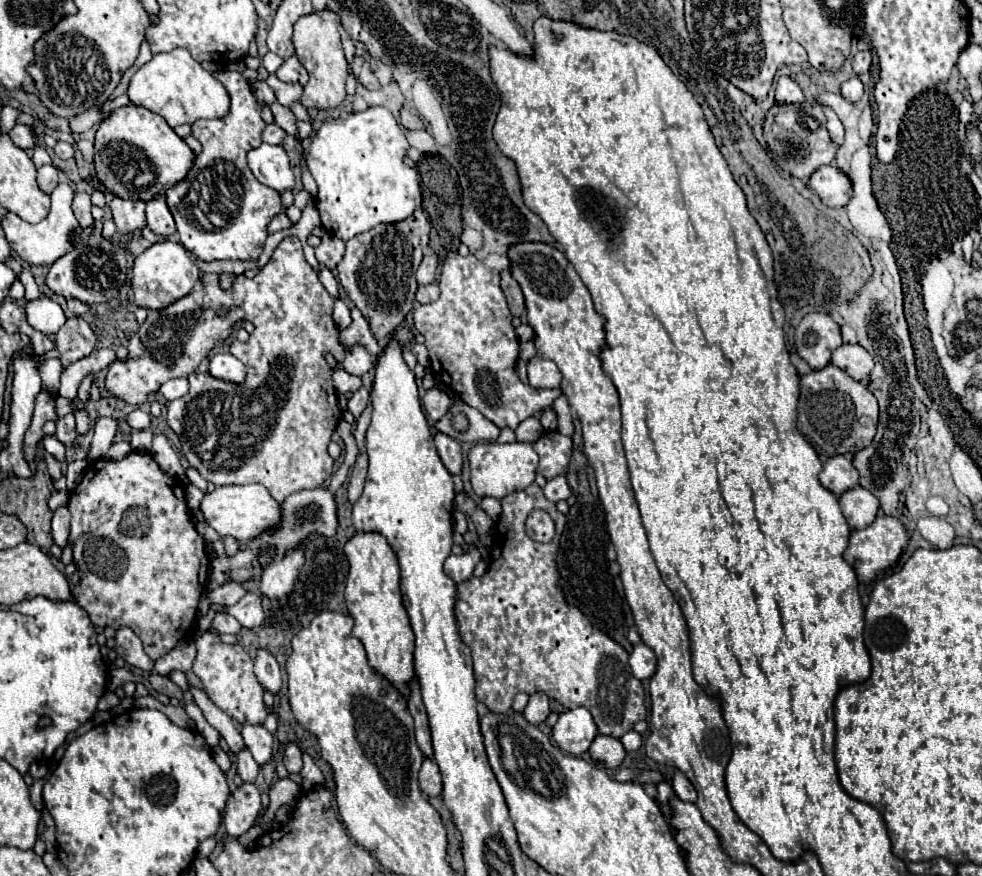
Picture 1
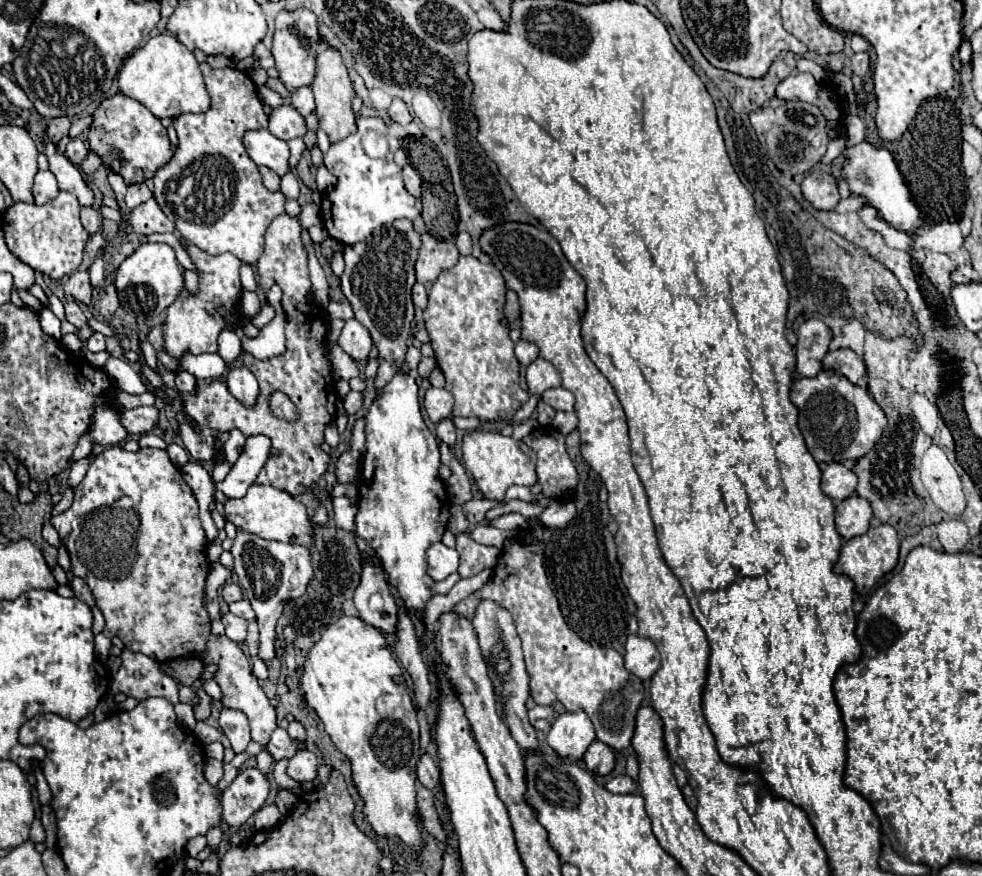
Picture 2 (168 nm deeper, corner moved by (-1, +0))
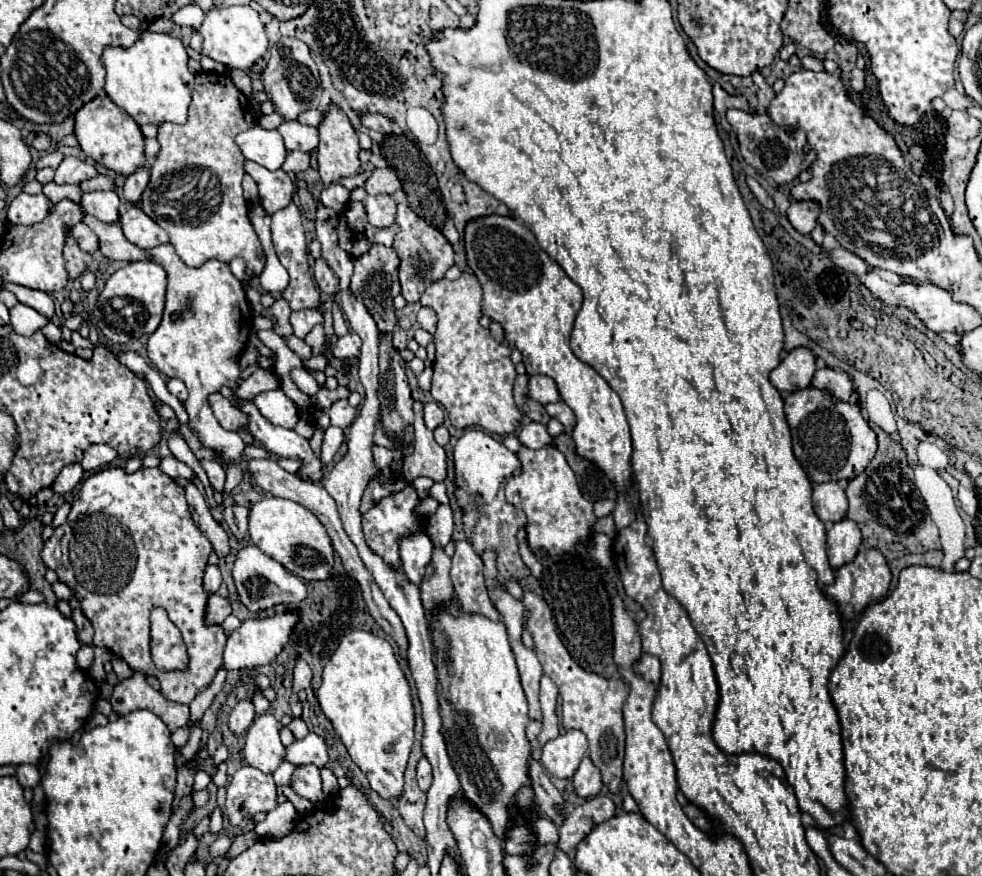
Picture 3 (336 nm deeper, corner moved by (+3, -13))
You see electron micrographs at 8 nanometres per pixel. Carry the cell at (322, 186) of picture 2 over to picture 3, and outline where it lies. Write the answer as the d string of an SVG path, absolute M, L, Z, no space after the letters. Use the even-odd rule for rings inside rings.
M389 167L385 169L375 169L365 181L363 187L367 189L369 195L381 195L381 193L389 193L393 195L397 189L401 189L401 181L395 175L395 171L391 171Z

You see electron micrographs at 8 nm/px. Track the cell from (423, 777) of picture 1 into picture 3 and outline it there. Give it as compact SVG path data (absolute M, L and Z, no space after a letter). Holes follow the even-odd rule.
M421 757L421 761L417 763L417 783L421 791L427 791L431 785L431 765L427 761L427 757Z

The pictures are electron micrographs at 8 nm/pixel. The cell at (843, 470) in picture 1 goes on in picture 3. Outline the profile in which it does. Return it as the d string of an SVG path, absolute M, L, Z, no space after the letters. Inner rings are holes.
M831 481L825 485L813 487L813 505L815 513L823 523L837 523L845 519L847 513L847 495L839 483Z

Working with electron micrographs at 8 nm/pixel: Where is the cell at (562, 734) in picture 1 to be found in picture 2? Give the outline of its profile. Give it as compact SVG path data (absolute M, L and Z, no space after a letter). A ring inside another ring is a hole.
M567 712L557 716L547 734L547 744L559 756L573 760L581 760L593 740L595 740L595 728L585 712L573 712L573 714Z

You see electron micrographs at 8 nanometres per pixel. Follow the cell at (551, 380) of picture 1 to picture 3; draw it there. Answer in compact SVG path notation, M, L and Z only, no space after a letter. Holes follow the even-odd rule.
M533 375L529 379L529 397L539 401L541 405L561 401L557 383L551 377L547 377L547 375Z

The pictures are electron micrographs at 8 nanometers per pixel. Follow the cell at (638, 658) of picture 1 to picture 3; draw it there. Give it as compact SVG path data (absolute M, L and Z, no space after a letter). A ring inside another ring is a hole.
M643 655L643 659L635 665L635 671L639 675L643 675L647 681L655 683L655 685L661 679L661 663L659 663L659 659L655 655Z

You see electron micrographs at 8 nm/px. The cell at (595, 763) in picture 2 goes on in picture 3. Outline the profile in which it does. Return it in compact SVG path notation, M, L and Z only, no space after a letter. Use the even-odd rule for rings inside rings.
M585 757L579 765L579 769L575 771L573 775L573 787L575 787L575 793L579 797L595 797L601 787L603 787L603 781L601 781L601 773L599 769L591 763L589 757Z

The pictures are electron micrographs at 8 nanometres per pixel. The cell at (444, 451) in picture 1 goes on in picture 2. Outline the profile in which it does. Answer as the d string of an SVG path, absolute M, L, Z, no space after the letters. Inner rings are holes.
M445 418L443 422L439 422L437 424L437 438L443 442L443 444L447 444L447 446L455 446L455 426L453 426L453 422L449 420L449 418Z

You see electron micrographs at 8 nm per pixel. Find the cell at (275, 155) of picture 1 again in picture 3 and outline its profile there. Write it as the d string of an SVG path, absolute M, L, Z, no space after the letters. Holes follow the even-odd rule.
M259 125L241 131L235 137L235 143L245 159L251 159L267 169L279 169L287 155L281 135L277 131L269 131Z

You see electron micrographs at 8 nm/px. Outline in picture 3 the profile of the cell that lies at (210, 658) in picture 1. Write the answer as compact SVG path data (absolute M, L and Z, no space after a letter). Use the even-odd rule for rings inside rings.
M271 713L257 715L247 733L243 757L251 767L273 773L285 761L285 747L279 739L279 723Z

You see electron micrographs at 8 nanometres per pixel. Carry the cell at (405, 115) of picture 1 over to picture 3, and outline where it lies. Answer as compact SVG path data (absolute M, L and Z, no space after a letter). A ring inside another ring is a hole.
M357 113L357 115L361 119L361 125L363 127L373 129L373 131L379 131L383 135L389 135L391 133L391 119L381 117L379 113Z

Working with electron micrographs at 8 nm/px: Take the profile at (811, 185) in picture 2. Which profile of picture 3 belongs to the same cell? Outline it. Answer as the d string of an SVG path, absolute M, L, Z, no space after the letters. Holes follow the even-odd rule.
M793 201L787 209L787 219L801 235L809 235L813 231L813 227L817 225L819 211L821 209L817 209L817 205L813 205L813 201Z

